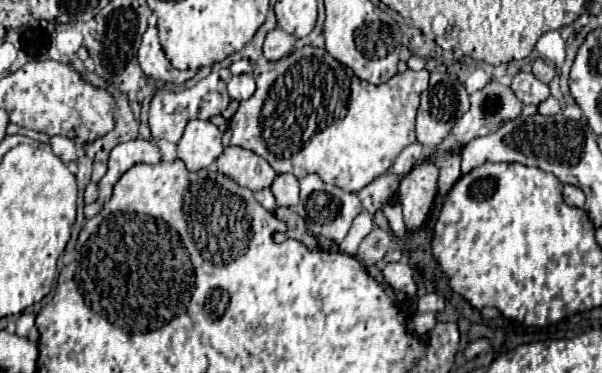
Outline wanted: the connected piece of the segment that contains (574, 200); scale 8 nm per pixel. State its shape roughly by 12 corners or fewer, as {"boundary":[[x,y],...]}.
{"boundary":[[565,186],[563,198],[569,206],[583,208],[585,194]]}

